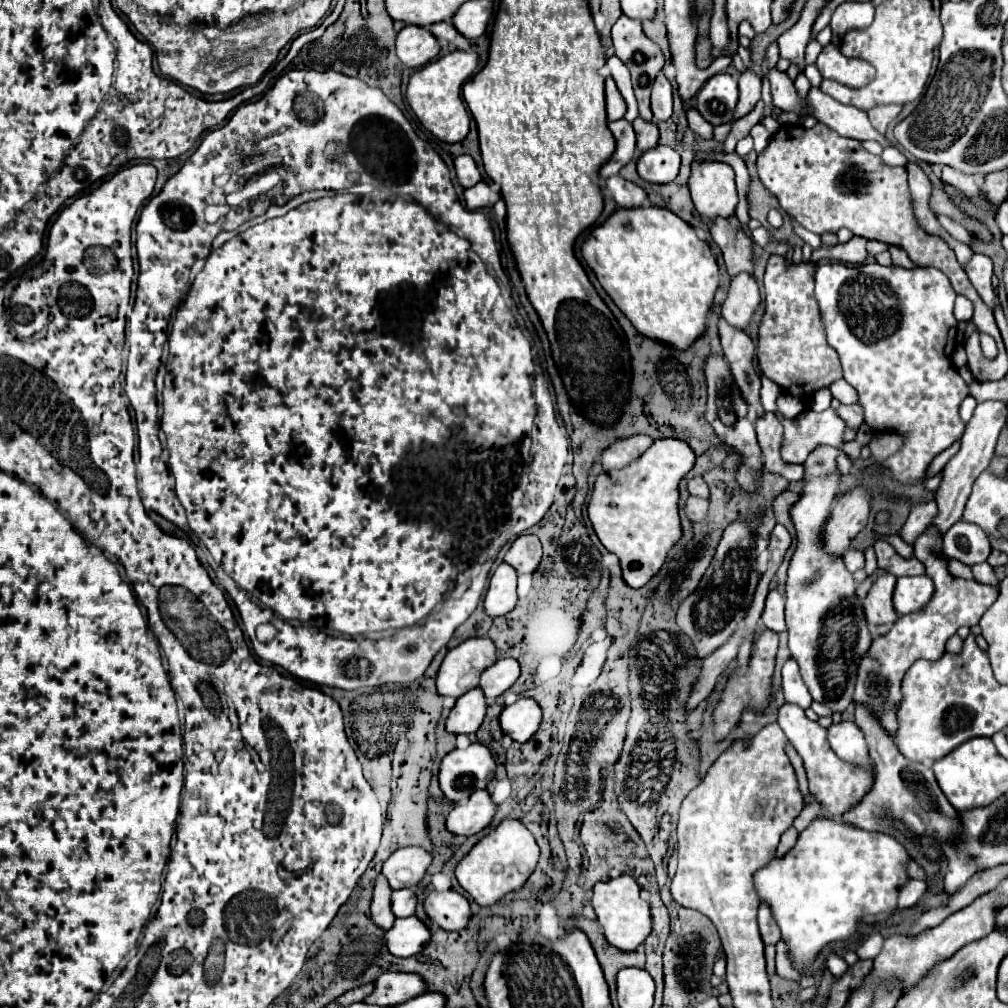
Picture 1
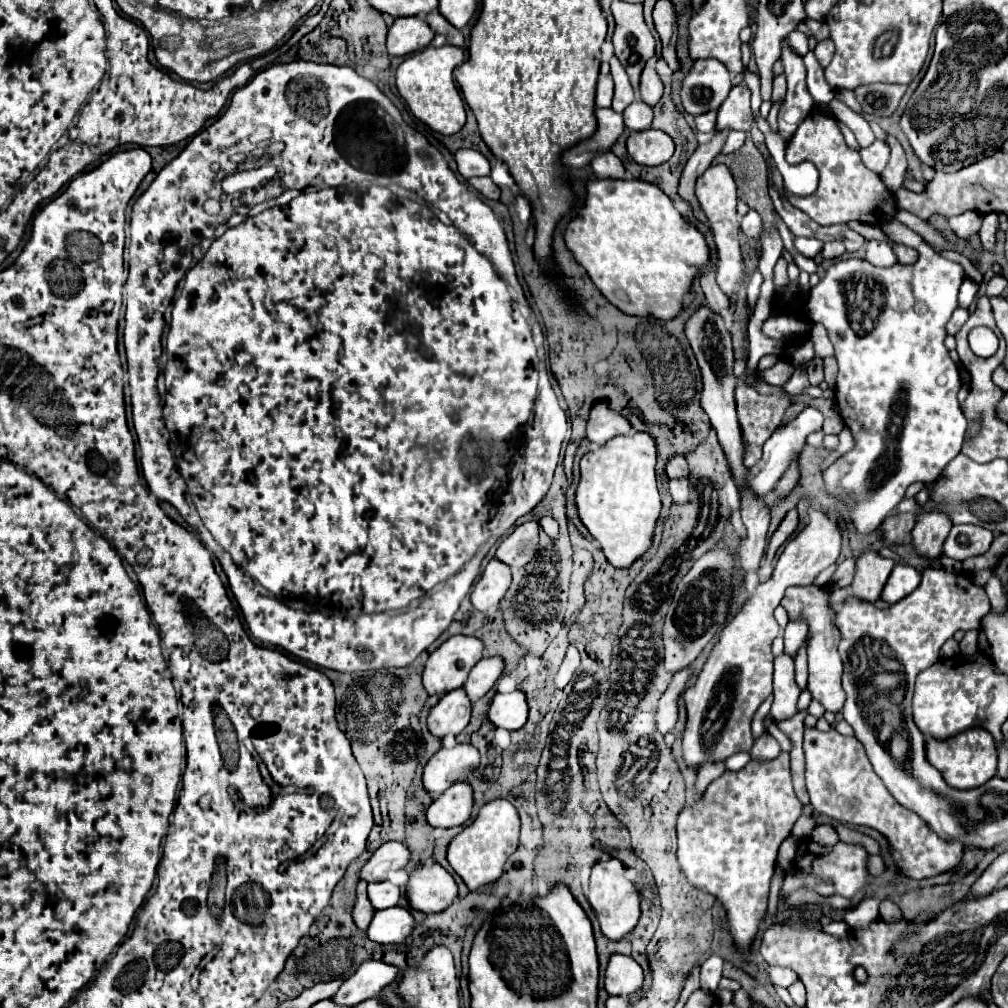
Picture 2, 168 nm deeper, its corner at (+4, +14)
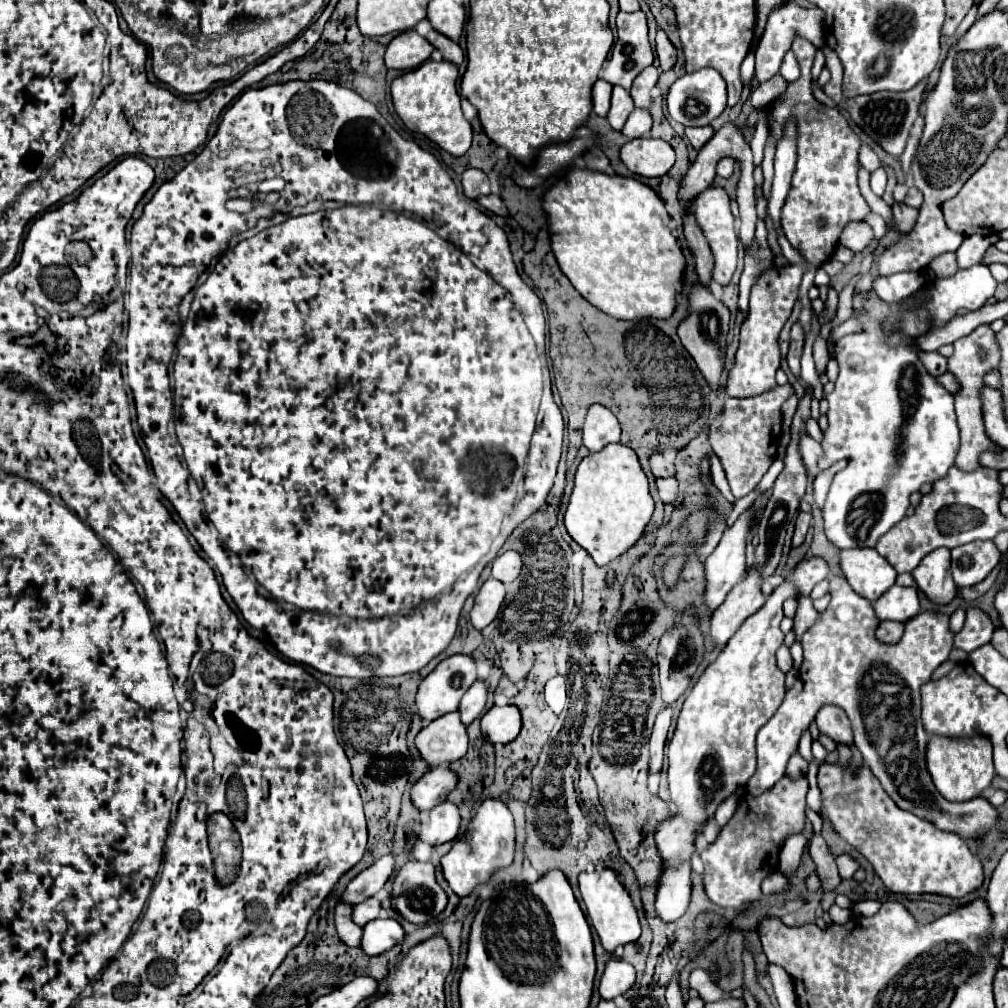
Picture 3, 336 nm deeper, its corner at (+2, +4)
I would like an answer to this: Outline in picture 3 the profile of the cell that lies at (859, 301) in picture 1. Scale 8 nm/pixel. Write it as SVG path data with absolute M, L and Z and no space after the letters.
M984 264L970 266L966 270L958 270L950 278L936 278L932 286L922 292L924 302L914 304L914 298L908 298L898 304L886 304L878 296L868 296L868 310L870 314L862 316L864 332L844 336L836 342L834 358L840 366L840 374L836 380L836 388L832 394L826 396L830 402L828 408L828 428L824 430L822 448L824 456L818 460L818 468L826 470L838 460L848 460L848 466L834 476L830 494L824 504L824 532L828 540L844 550L844 548L858 548L858 546L876 546L878 538L886 534L898 520L906 516L906 508L910 506L910 494L920 490L924 482L936 482L942 476L946 476L948 468L954 466L954 458L960 446L958 436L958 424L954 414L954 398L948 390L944 390L934 376L930 376L922 362L916 356L916 340L904 336L902 332L884 334L880 330L880 320L904 312L904 310L916 310L926 308L932 314L932 326L944 326L952 316L956 316L956 310L978 310L982 308L988 298L994 296L998 282L994 280L992 272Z

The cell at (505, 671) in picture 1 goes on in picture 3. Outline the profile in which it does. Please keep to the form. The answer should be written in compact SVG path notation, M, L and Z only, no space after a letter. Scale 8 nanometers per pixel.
M474 682L468 692L462 696L460 702L460 720L464 726L468 726L474 718L478 718L484 710L486 704L486 696L488 696L488 686L486 682Z

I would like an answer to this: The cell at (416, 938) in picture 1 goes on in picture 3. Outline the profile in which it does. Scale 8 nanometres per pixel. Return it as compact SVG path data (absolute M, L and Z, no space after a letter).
M378 918L374 922L368 922L362 928L362 944L360 944L360 948L368 956L376 956L376 954L382 954L382 952L390 950L402 938L404 938L404 930L396 920Z

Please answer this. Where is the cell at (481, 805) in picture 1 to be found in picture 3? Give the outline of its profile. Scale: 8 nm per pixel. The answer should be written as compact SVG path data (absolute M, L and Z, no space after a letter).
M442 802L434 806L434 810L430 810L428 816L424 816L416 836L430 846L438 846L454 840L458 830L460 830L458 806L452 802Z

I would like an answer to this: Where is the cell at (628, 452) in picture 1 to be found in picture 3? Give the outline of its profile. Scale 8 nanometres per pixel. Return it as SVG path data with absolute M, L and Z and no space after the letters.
M592 404L586 414L582 442L590 452L598 452L610 442L620 442L620 424L616 416L608 408Z

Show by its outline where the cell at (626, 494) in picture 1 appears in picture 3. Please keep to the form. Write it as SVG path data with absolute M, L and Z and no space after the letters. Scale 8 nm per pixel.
M610 444L580 462L564 514L564 526L572 540L578 542L598 566L604 566L636 544L652 512L654 502L638 456L624 444Z

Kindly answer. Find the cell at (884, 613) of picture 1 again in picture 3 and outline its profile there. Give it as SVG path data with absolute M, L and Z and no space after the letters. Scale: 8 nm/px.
M852 548L840 552L840 568L848 584L862 598L874 602L896 582L896 570L874 548Z

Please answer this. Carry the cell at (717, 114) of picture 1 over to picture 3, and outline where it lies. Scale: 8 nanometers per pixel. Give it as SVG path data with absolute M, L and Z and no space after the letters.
M702 68L692 74L678 78L668 92L668 112L670 116L684 126L708 126L718 118L726 108L726 82L722 76L710 68Z

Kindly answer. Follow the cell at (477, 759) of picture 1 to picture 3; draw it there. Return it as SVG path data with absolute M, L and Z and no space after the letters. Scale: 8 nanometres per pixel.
M438 766L438 768L430 768L414 786L410 792L412 804L420 810L420 812L428 812L434 806L438 806L440 802L446 800L446 796L456 788L456 774L446 768L446 766Z

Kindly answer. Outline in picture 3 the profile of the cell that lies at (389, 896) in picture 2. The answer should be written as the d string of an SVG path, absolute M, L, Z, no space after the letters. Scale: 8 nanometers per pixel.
M368 898L366 902L360 902L352 908L352 918L354 918L354 924L358 926L364 926L370 920L376 920L382 916L386 916L386 912L380 908L380 902L376 898Z

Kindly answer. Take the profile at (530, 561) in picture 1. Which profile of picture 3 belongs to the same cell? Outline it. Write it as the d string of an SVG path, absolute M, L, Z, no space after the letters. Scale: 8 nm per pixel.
M514 550L504 552L492 564L492 578L500 580L502 584L510 584L522 570L522 556Z

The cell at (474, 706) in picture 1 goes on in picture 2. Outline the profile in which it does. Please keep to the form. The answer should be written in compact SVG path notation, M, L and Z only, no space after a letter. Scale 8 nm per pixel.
M456 688L442 696L440 702L430 710L428 730L438 738L444 738L448 732L460 734L470 722L470 712L472 702L468 700L468 694L464 688Z

